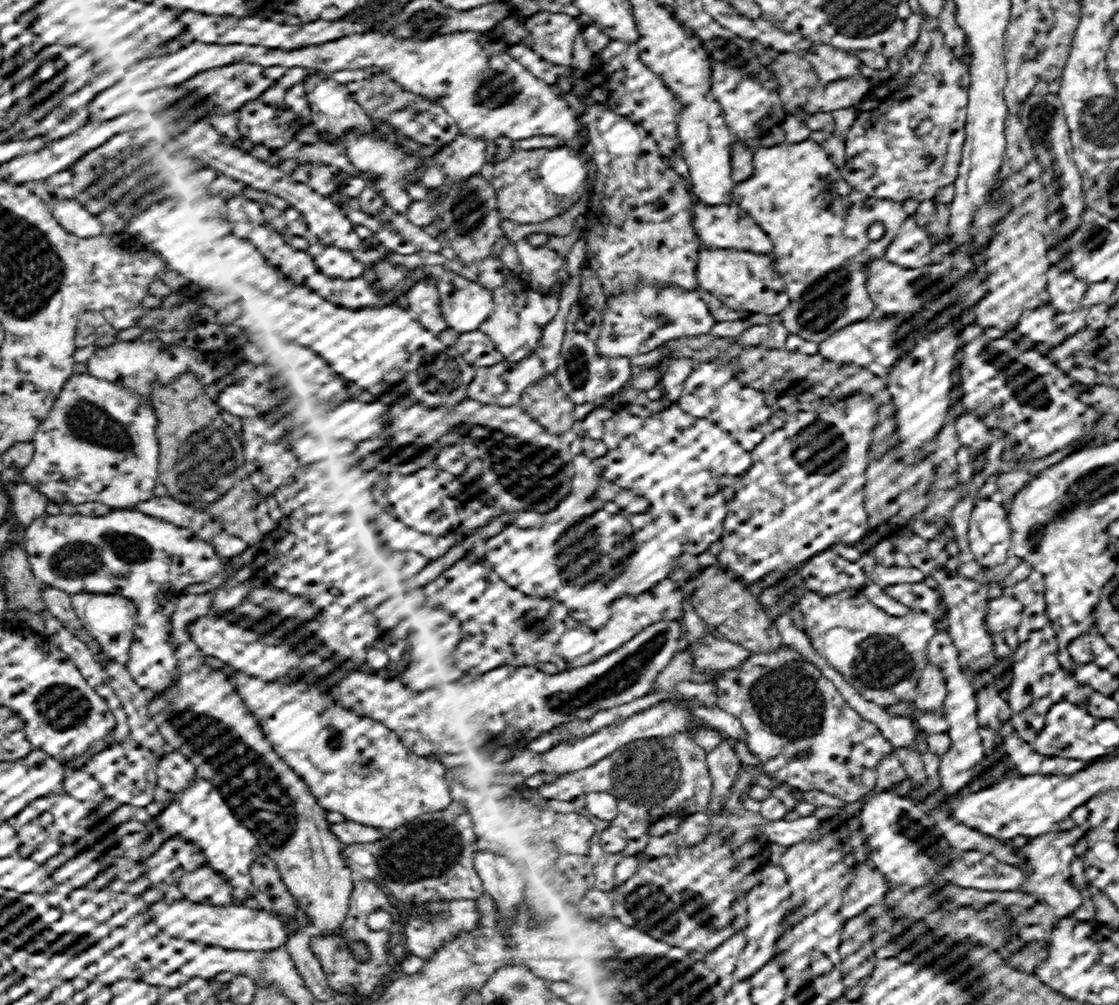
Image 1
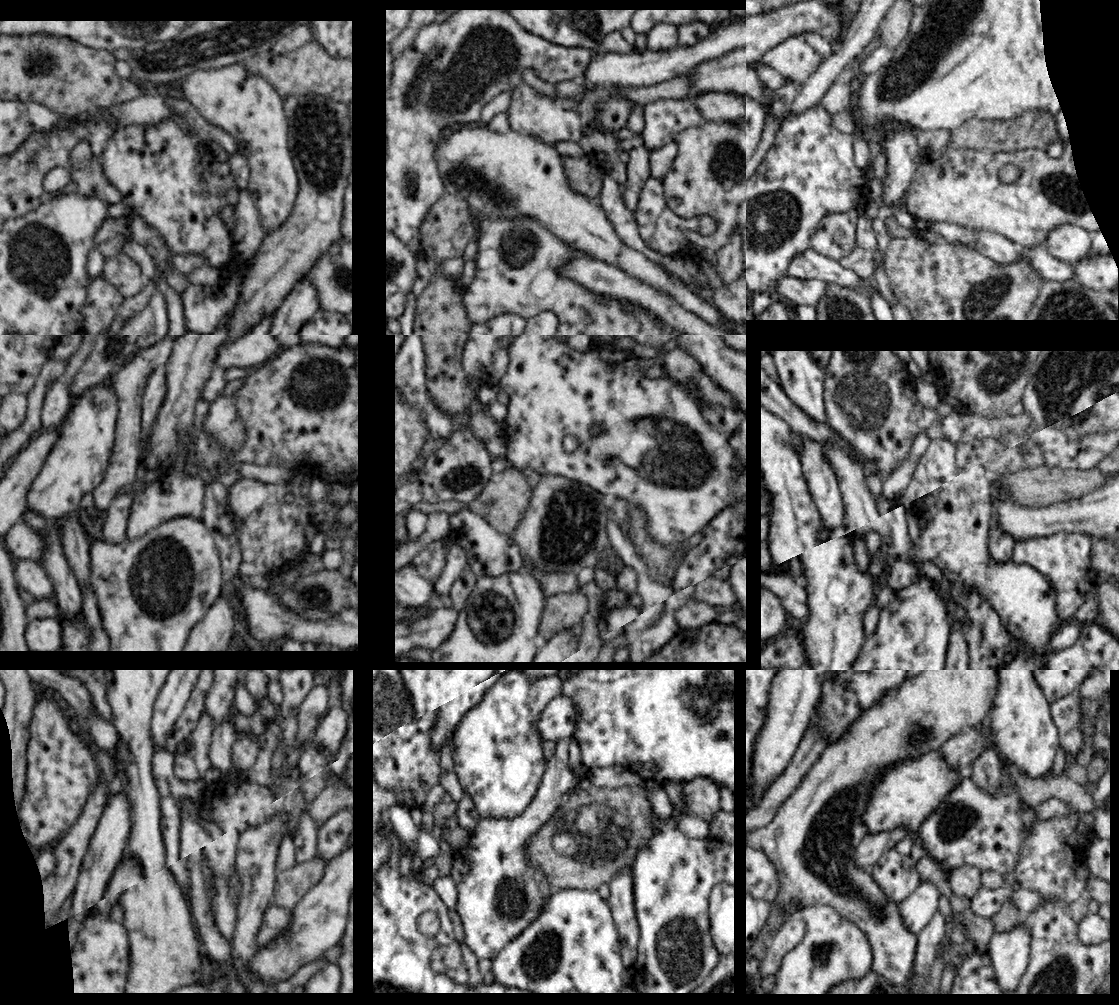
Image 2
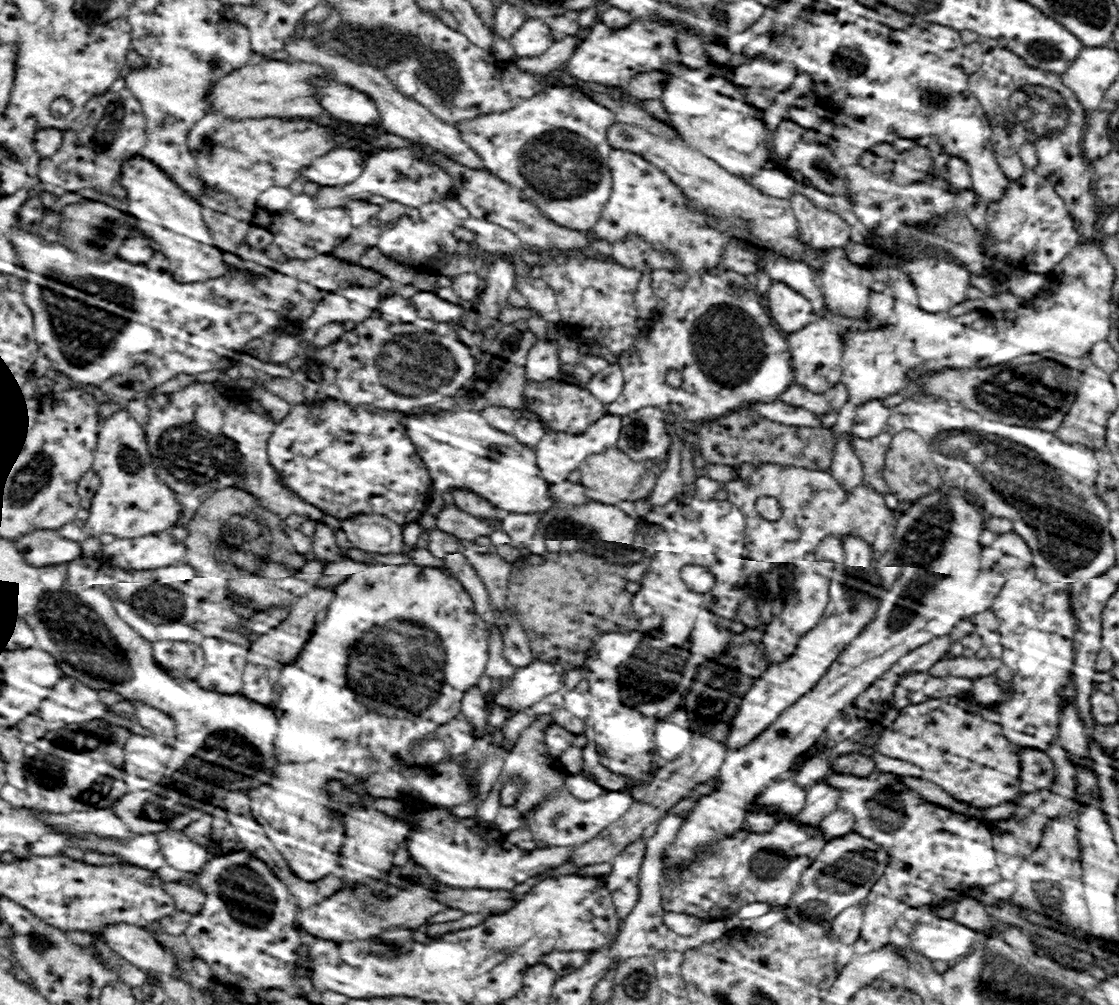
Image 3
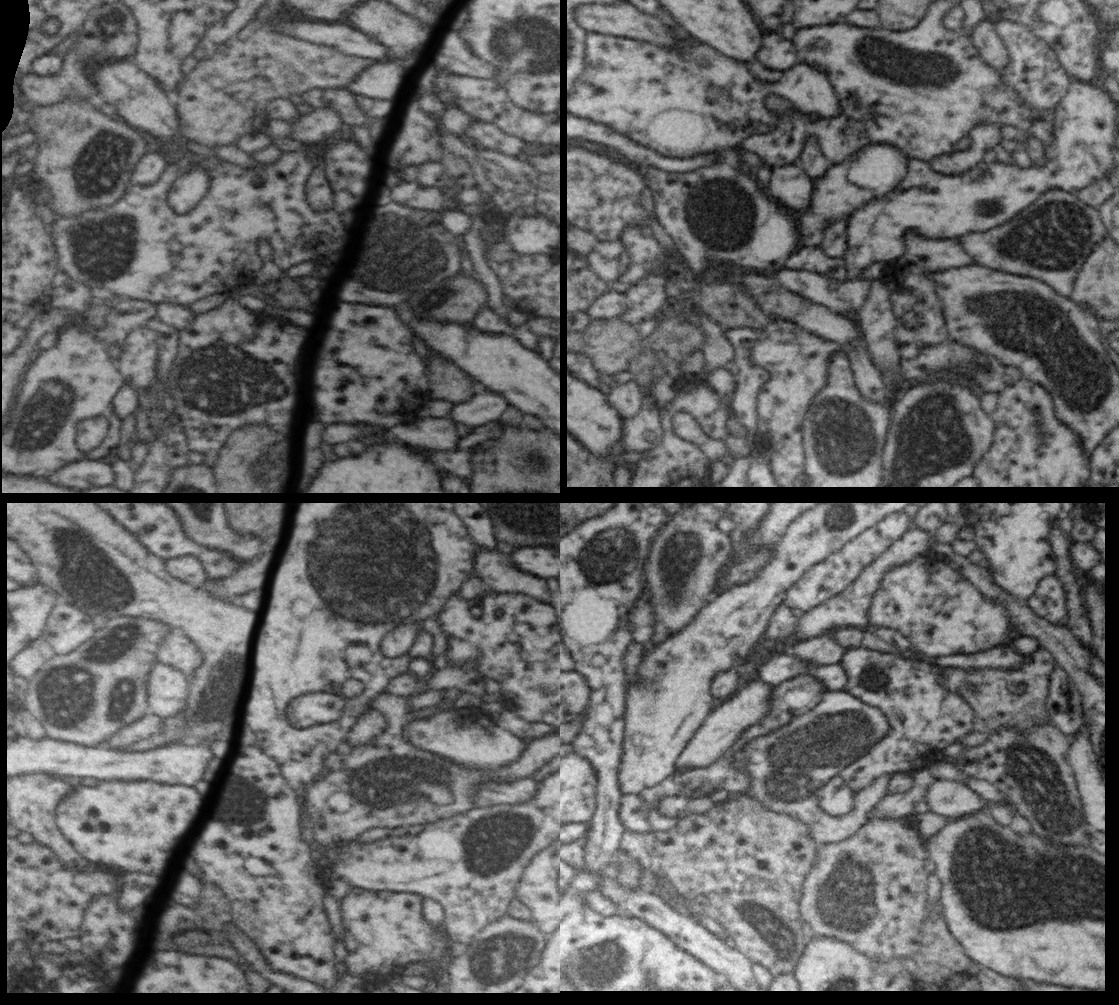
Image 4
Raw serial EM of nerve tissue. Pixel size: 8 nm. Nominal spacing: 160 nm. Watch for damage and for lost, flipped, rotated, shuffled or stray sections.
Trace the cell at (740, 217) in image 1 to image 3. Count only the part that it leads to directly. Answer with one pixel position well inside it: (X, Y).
(1073, 312)

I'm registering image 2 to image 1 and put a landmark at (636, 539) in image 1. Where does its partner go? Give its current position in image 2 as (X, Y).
(634, 406)

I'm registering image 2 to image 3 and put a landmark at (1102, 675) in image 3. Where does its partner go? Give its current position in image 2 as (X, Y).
(628, 34)

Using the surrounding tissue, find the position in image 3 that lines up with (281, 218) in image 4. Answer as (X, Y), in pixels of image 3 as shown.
(263, 304)

